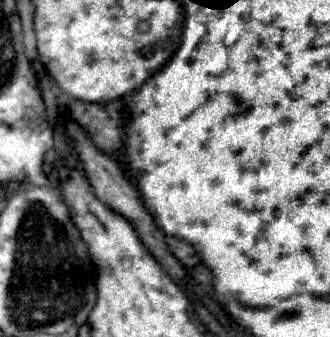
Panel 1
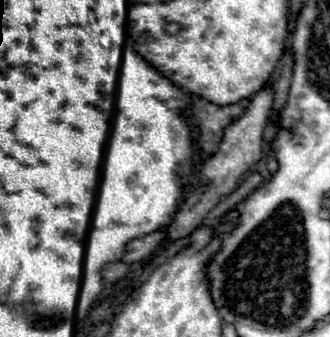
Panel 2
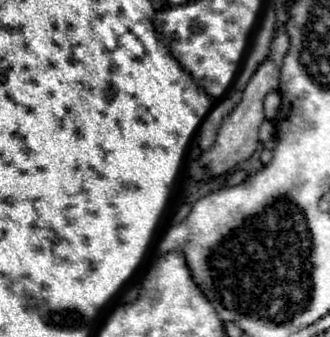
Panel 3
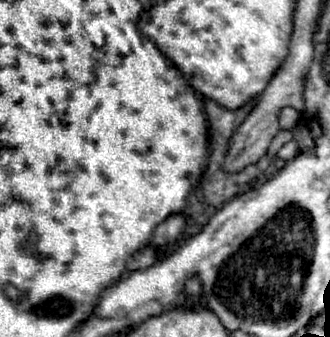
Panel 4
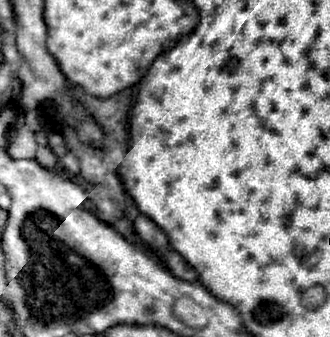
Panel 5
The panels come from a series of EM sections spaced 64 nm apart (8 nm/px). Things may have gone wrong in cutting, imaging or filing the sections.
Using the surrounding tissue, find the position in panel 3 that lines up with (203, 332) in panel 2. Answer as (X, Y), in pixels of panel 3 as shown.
(206, 330)

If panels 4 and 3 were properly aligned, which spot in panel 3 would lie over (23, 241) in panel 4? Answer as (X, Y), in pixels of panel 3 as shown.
(34, 240)

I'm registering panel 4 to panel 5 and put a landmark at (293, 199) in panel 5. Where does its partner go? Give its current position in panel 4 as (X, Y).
(26, 196)

